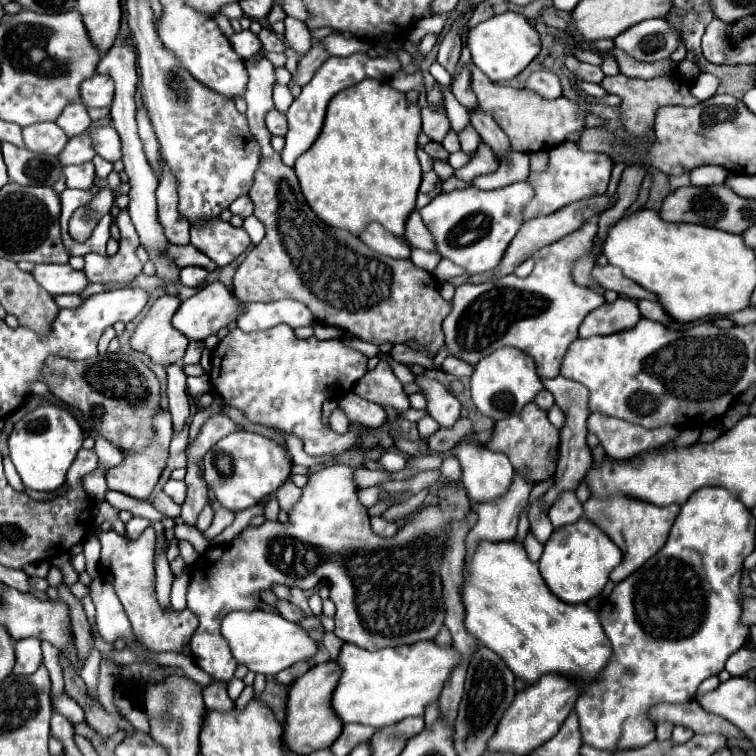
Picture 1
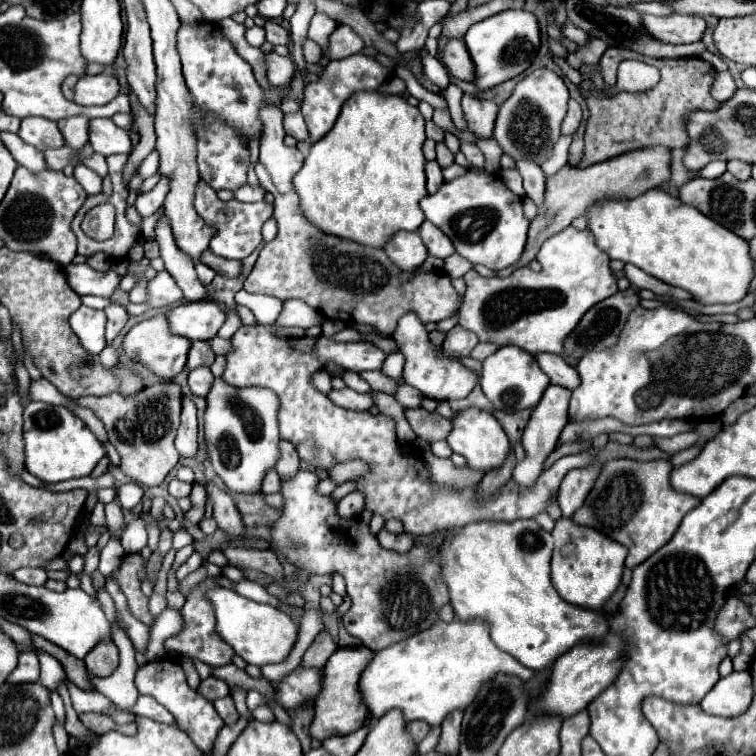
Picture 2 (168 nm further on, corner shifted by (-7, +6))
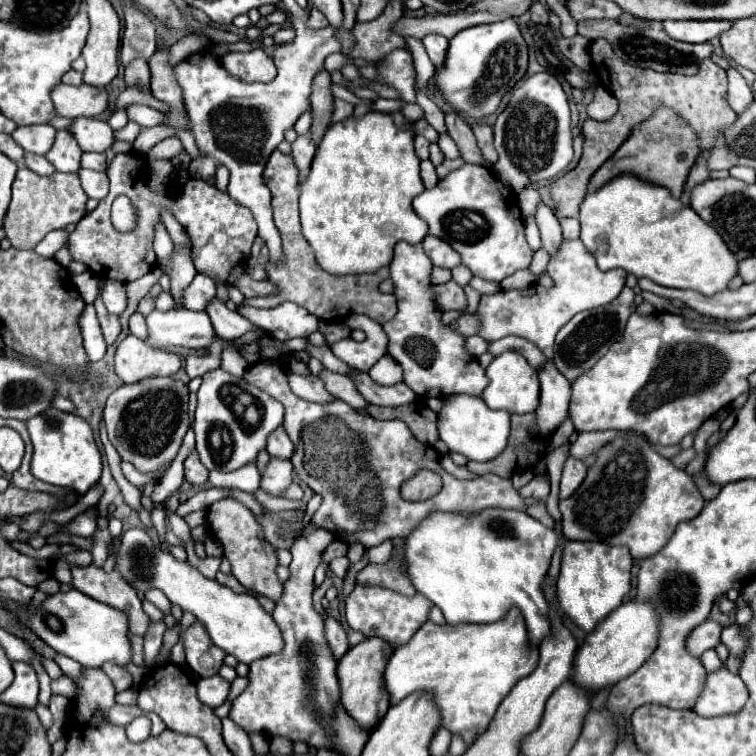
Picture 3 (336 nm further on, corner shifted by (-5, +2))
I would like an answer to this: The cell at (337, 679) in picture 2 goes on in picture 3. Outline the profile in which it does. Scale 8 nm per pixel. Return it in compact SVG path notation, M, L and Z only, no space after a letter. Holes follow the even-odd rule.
M365 638L361 644L353 646L345 658L339 660L337 664L337 676L339 676L339 686L341 686L341 702L349 716L353 716L361 728L371 730L377 726L377 722L387 714L389 710L389 692L385 688L383 672L387 666L389 656L393 654L393 646L383 640L383 638Z

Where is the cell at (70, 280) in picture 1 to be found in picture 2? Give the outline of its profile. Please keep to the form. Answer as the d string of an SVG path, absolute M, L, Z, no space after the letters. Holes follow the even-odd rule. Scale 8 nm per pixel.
M69 264L69 266L65 266L65 276L67 276L67 284L79 296L95 294L95 296L103 296L103 298L109 298L121 280L115 272L111 272L111 270L97 272L89 264Z

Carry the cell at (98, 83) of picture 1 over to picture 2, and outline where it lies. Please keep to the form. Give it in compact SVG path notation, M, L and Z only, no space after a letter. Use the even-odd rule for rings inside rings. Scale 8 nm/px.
M113 74L83 76L75 86L75 102L81 106L103 106L119 94L119 82Z

